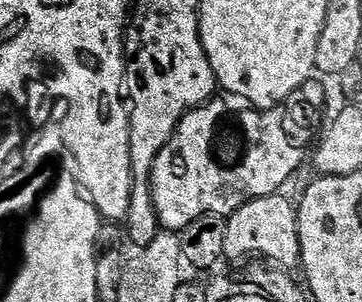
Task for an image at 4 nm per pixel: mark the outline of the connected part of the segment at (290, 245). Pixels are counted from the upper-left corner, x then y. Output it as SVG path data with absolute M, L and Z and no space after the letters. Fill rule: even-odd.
M276 194L276 195L271 195L268 197L262 197L262 198L256 199L254 201L256 212L245 212L246 210L238 210L238 211L235 211L234 213L230 214L230 216L226 217L226 220L224 221L225 226L223 228L220 227L220 230L219 230L221 240L222 240L222 248L226 255L230 256L230 254L231 254L233 256L237 256L240 254L240 252L245 252L247 254L253 254L253 255L249 255L249 256L255 256L255 253L259 253L263 256L267 256L268 258L267 257L263 257L263 258L266 258L268 261L271 261L274 265L277 265L278 267L281 267L281 268L289 268L289 265L291 265L292 263L295 264L300 261L301 241L300 241L300 236L297 232L296 207L294 205L292 205L292 206L289 205L288 202L285 200L282 200L281 197L283 197L283 196Z

